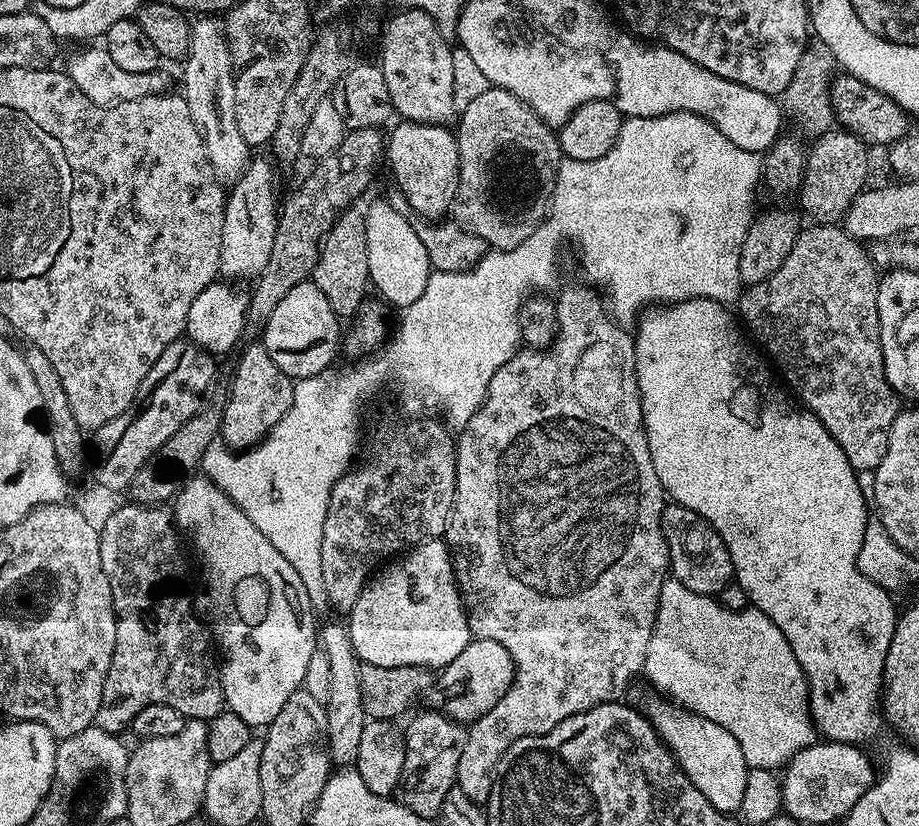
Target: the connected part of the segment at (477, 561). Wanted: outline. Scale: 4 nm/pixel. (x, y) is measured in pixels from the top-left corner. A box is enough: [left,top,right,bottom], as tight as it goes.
[443,287,670,806]

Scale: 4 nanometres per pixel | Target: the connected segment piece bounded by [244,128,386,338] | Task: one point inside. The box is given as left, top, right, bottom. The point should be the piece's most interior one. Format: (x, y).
(341, 176)

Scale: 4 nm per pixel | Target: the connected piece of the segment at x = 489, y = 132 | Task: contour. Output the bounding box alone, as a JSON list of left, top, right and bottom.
[451,86,562,250]

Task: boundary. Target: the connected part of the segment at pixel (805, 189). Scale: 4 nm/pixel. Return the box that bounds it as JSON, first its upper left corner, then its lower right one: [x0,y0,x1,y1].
[798,130,869,224]

